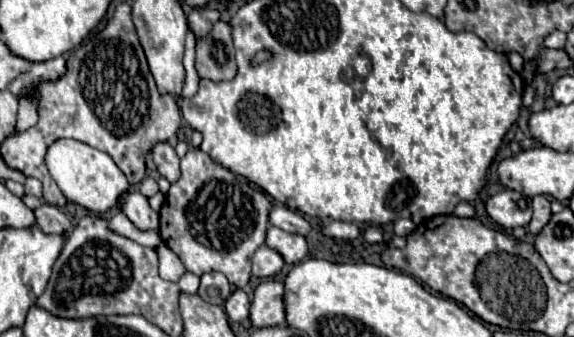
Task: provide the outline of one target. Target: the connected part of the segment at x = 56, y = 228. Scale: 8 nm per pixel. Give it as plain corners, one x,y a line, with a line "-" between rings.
43,204
41,208
37,208
35,216
37,216
39,228
45,234
67,234
73,228
71,218
63,210
51,204

